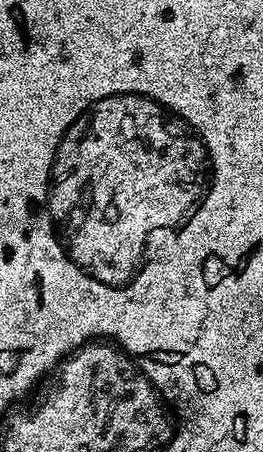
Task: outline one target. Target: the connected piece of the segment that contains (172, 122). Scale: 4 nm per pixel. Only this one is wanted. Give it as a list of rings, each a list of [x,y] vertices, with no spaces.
[[[110,96],[104,100],[98,100],[87,111],[74,120],[69,130],[64,134],[55,151],[55,160],[51,163],[51,182],[47,194],[47,210],[51,213],[55,225],[59,243],[66,250],[68,258],[85,274],[97,278],[97,282],[122,286],[128,284],[134,278],[144,263],[143,251],[147,248],[147,239],[154,232],[162,228],[174,229],[184,223],[185,217],[198,205],[205,195],[205,189],[209,183],[209,161],[207,159],[207,147],[196,136],[194,130],[174,112],[167,111],[162,104],[151,100],[148,96]]]

